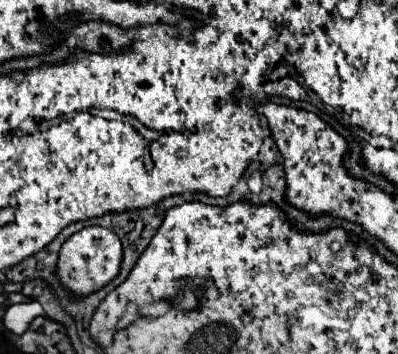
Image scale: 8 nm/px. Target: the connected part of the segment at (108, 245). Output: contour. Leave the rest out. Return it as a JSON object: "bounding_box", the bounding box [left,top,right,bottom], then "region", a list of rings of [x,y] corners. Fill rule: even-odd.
{"bounding_box":[55,227,123,293],"region":[[[85,227],[63,243],[55,275],[69,293],[95,293],[95,289],[101,289],[103,285],[107,285],[117,277],[121,261],[123,261],[123,247],[119,237],[111,229]]]}

